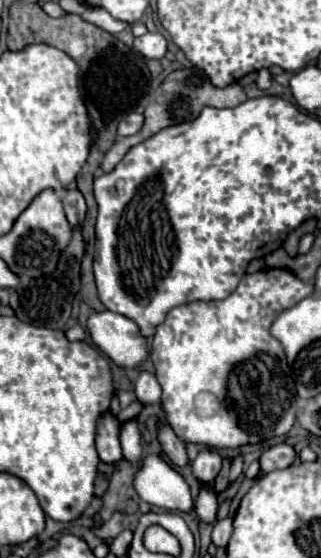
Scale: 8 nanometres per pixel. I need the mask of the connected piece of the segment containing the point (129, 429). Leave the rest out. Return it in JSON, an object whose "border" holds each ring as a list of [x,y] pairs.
{"border":[[[127,421],[121,427],[121,447],[123,447],[123,457],[129,461],[139,461],[141,459],[141,435],[137,421]]]}

